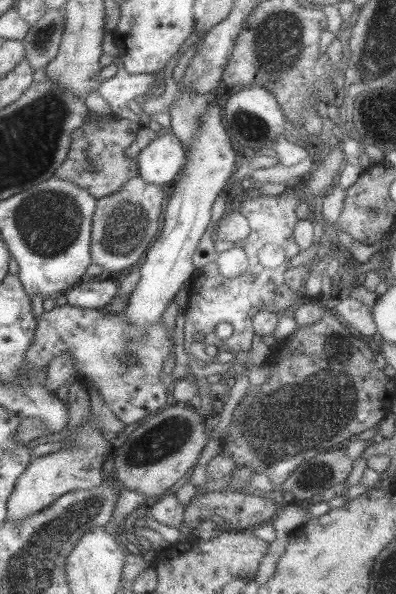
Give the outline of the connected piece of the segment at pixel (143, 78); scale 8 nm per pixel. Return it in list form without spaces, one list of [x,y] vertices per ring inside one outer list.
[[[121,66],[121,72],[115,78],[102,80],[100,94],[110,104],[116,116],[135,120],[140,123],[137,112],[129,108],[129,102],[139,96],[152,94],[153,83],[157,83],[157,73],[131,74],[127,67]]]

